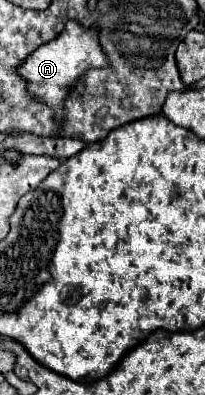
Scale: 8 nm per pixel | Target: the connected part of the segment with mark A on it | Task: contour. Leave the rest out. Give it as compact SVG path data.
M68 21L60 37L38 47L26 59L26 63L20 67L20 75L28 81L28 91L34 97L40 97L48 107L56 111L56 115L62 115L64 99L70 93L68 87L76 81L76 77L80 77L86 69L104 67L104 65L108 65L108 59L98 45L98 33L94 29L82 29L76 21Z

